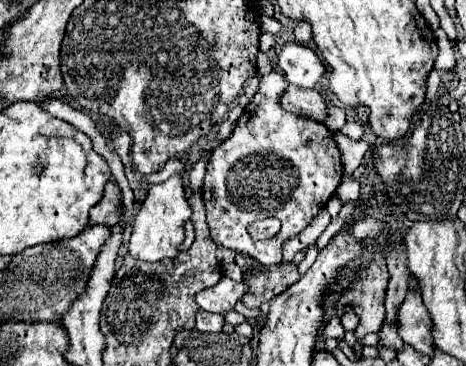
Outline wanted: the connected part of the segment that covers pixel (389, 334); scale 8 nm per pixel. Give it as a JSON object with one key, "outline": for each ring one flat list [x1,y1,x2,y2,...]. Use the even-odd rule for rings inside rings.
{"outline":[[387,319,383,323,383,329,379,331,379,337,381,337,381,345,393,345,395,349,403,347,403,341,401,341,401,337,397,333,397,325,391,319]]}

